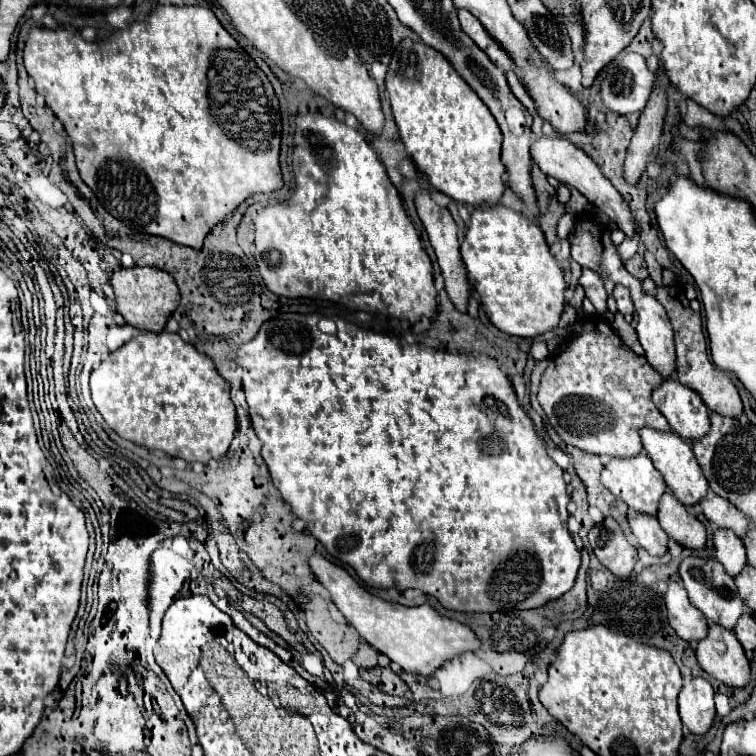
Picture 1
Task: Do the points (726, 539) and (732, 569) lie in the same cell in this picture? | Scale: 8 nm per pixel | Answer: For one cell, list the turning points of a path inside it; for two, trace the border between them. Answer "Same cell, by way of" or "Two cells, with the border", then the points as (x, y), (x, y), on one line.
Same cell, by way of (725, 554)

